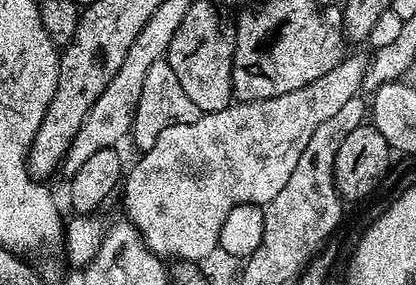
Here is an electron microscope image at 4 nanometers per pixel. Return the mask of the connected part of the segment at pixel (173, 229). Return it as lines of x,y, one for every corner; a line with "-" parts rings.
348,54
334,70
322,74
322,78
314,78
314,82
302,86
302,90
290,90
290,94
258,102
233,102
217,112
201,114
194,122
166,126
166,130
158,134
158,142
142,153
141,160
129,172
127,169
122,180
123,215
139,230
144,245
155,256
172,256
173,261
204,262
212,251
215,253
222,222
226,222
230,210
239,204
268,205
274,194
286,186
290,174
294,174
294,166
298,166
302,150
306,150
310,138
314,138
314,130
318,130
322,122
334,118
350,98
361,95
368,61
367,55

